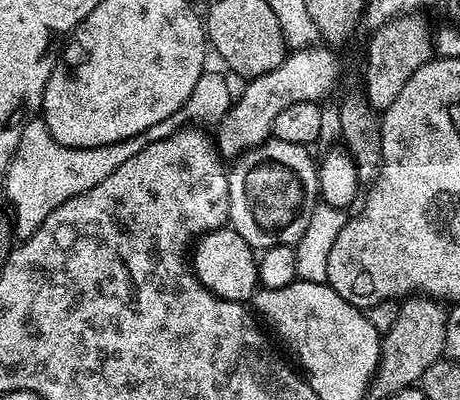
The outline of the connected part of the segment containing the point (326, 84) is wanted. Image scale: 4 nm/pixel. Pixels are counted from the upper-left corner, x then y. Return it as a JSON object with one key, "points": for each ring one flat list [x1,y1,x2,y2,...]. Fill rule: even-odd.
{"points":[[301,46,296,50,290,51,285,57,285,61,279,66,275,66,275,70,271,70,262,76,252,77,248,81,249,84,239,95,232,101,232,108,216,125,215,143,218,152,225,158,238,158,244,155,249,149,255,149,270,139,273,127,275,126,275,117,283,110,287,110,287,106,295,106,295,102,321,102,330,94,329,91,337,84,337,75,341,72,341,64,337,61,337,56,332,47,321,46]]}

